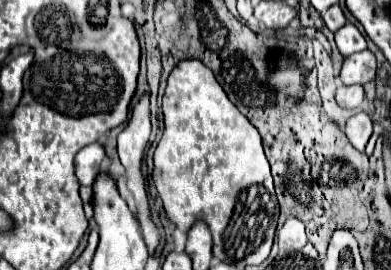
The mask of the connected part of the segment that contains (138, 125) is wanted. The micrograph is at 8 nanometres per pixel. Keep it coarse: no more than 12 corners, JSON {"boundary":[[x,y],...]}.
{"boundary":[[143,95],[119,133],[119,159],[127,173],[149,253],[159,243],[141,175],[151,135],[149,97]]}

